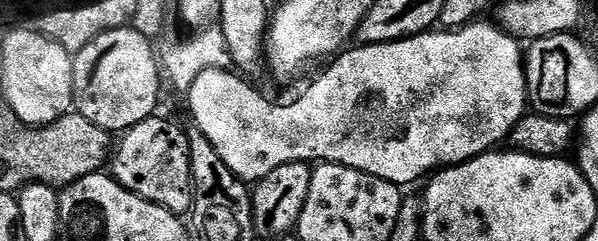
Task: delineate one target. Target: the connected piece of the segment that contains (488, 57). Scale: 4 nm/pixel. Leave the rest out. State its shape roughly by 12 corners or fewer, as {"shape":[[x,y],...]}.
{"shape":[[477,20],[345,49],[289,106],[231,69],[195,129],[245,184],[333,162],[407,188],[529,109]]}

